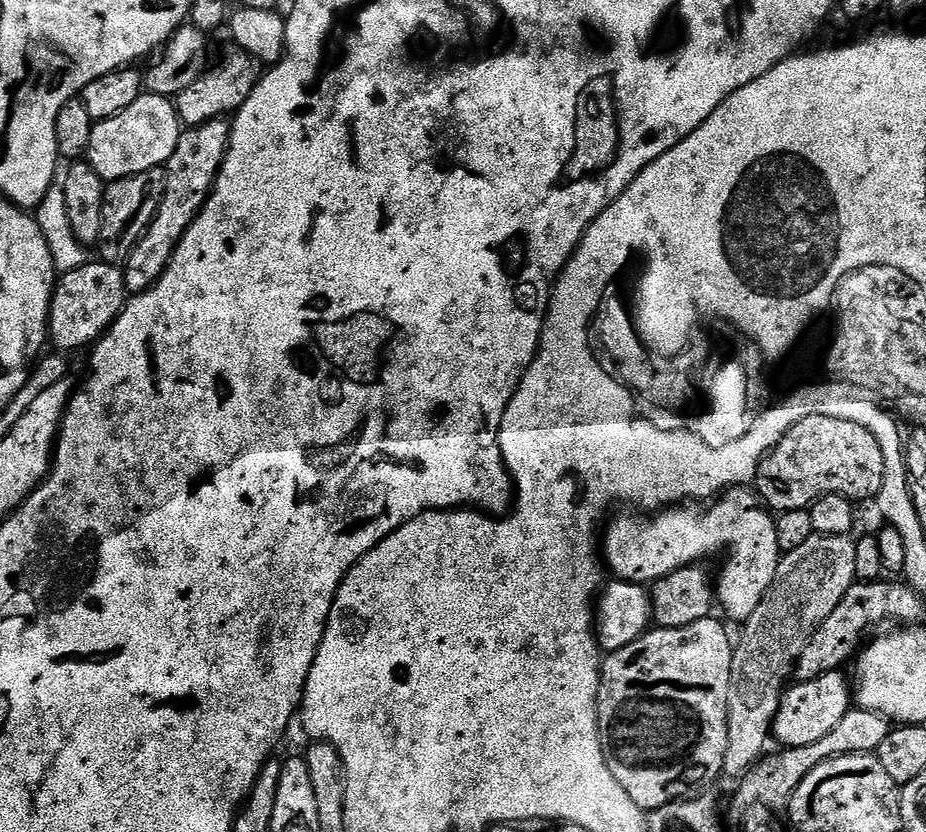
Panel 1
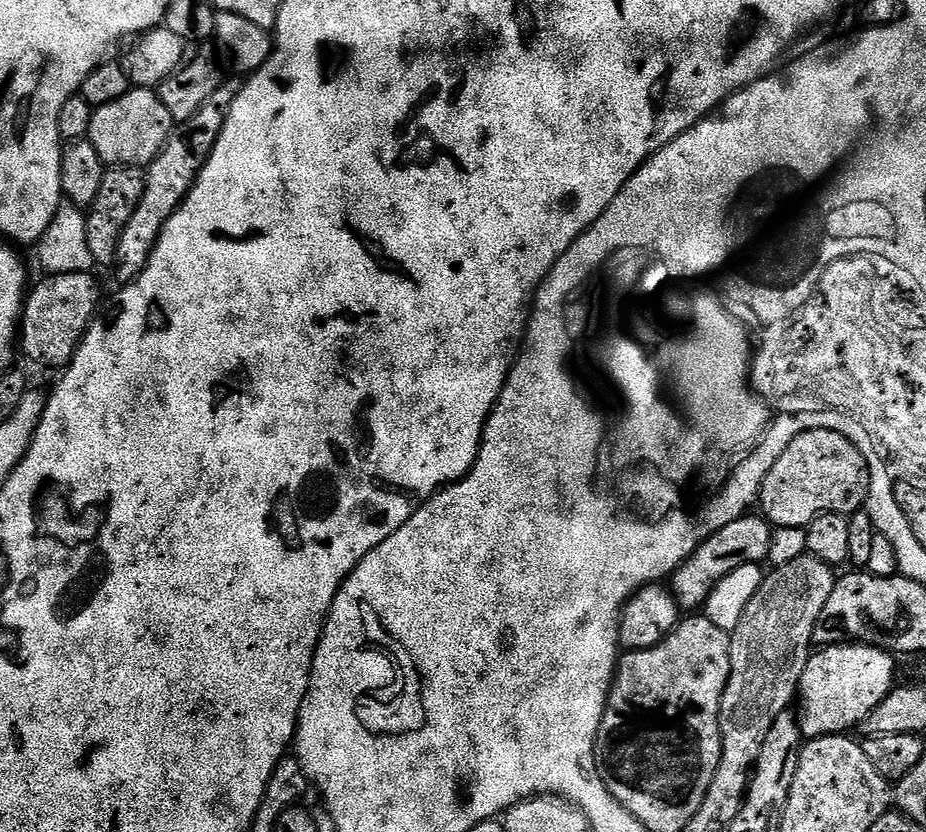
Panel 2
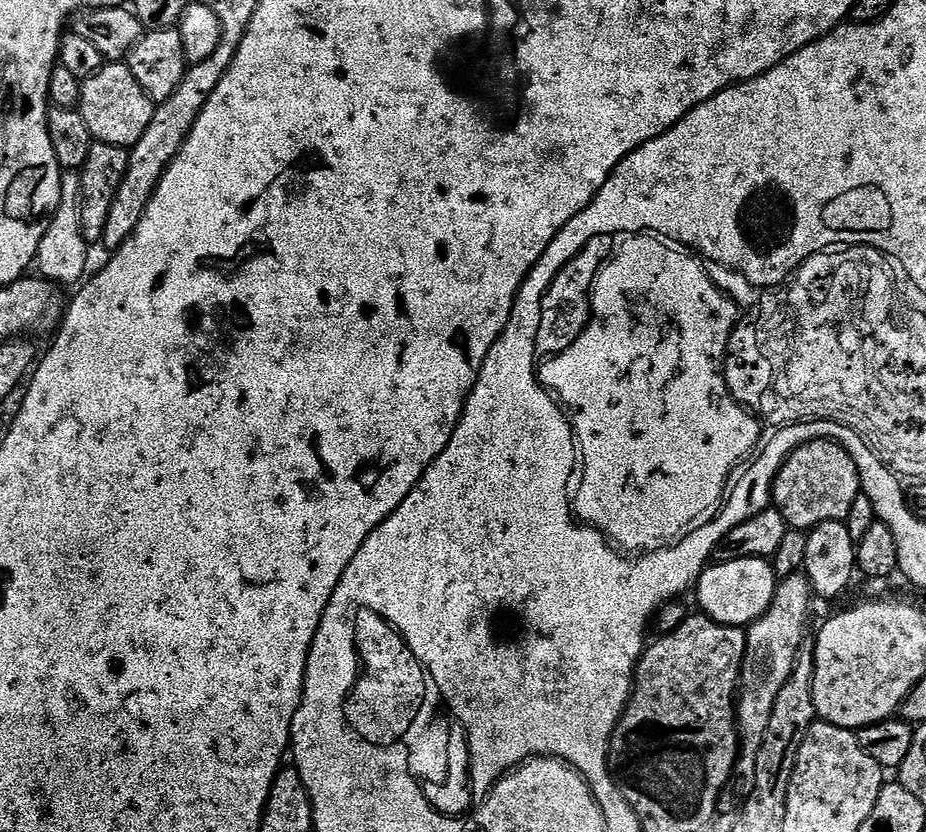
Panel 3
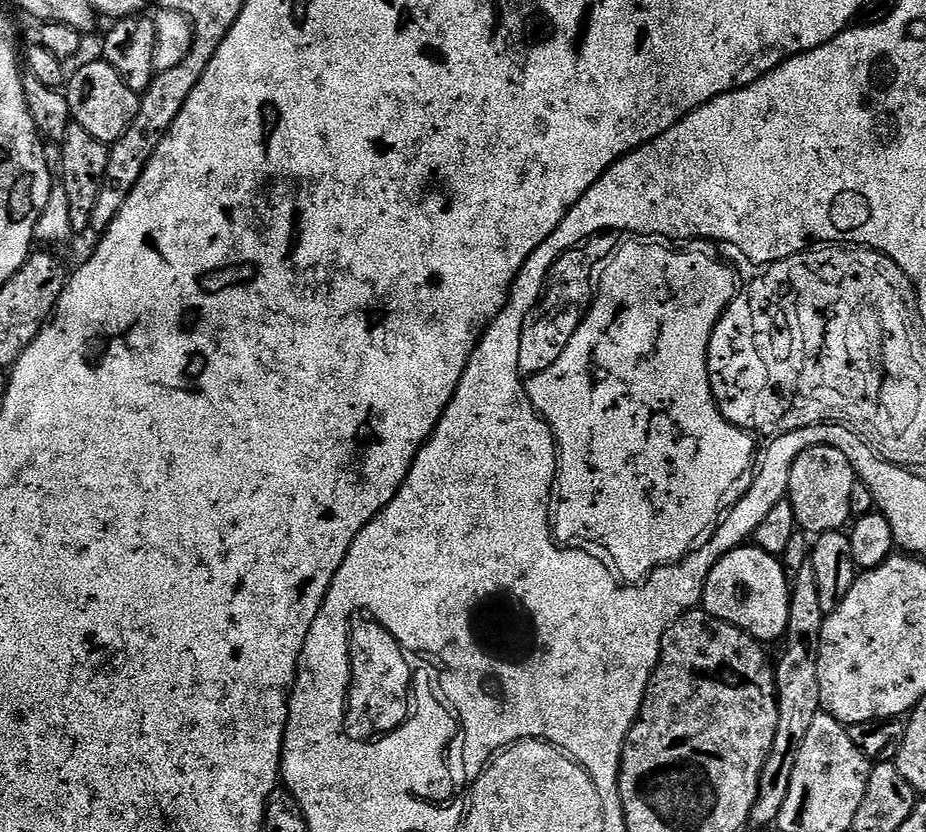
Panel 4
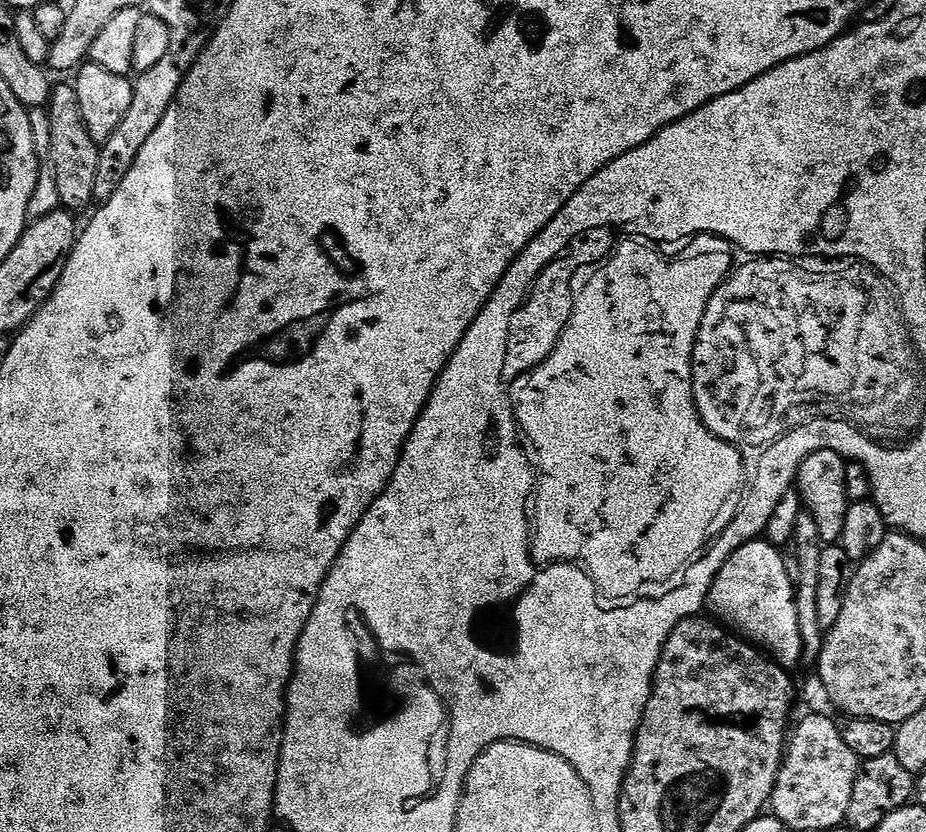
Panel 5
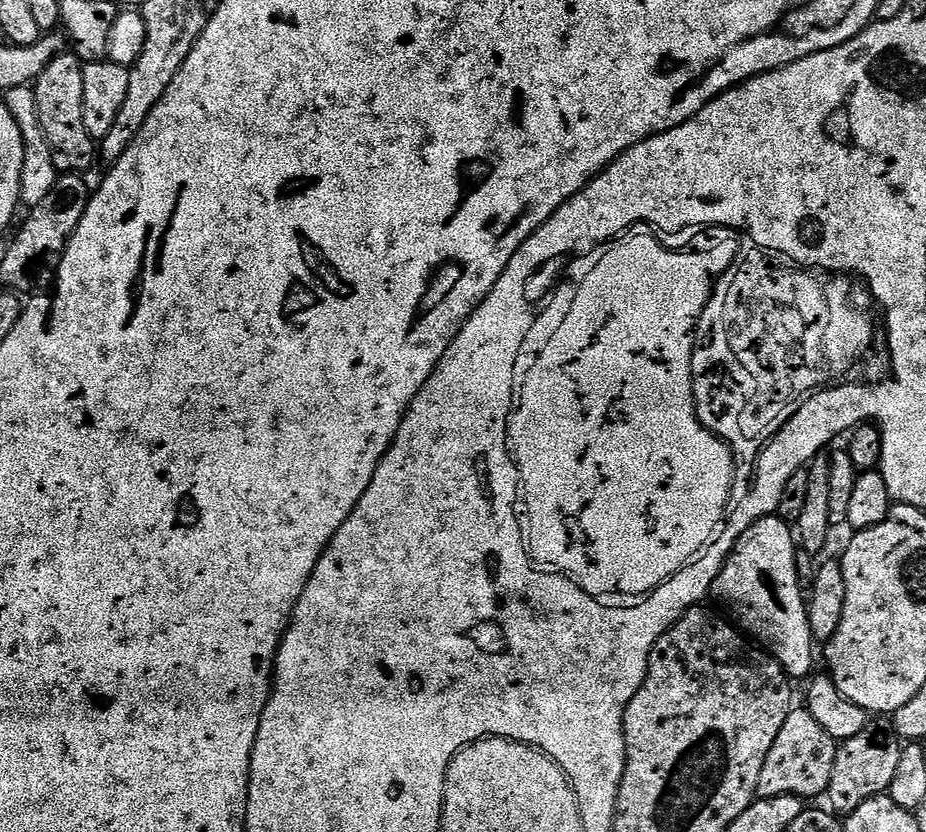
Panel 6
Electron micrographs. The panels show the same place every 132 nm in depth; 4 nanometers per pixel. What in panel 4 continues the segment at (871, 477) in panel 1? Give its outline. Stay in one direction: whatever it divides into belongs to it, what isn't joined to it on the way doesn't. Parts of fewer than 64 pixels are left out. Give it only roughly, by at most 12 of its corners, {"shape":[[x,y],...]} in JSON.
{"shape":[[834,444],[806,449],[786,499],[797,529],[841,531],[857,482]]}

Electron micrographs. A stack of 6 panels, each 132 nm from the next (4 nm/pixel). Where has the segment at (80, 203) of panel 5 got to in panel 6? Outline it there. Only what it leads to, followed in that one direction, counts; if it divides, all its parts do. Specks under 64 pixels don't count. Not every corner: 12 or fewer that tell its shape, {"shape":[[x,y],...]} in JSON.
{"shape":[[58,57],[34,81],[60,174],[88,174],[98,144],[82,118],[84,64]]}

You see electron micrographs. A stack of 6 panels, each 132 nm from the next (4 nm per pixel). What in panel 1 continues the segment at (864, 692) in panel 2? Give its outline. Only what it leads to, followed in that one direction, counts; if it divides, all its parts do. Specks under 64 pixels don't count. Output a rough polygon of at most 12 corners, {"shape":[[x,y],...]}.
{"shape":[[843,671],[796,682],[771,735],[784,748],[830,734],[854,704]]}

